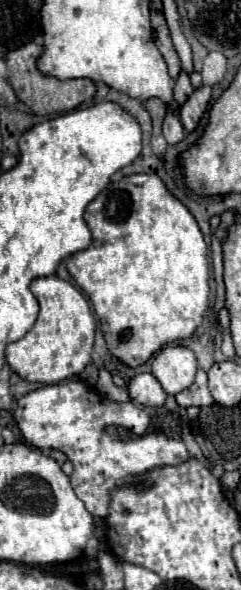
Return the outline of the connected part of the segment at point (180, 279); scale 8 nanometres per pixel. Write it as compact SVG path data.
M132 174L132 176L124 176L120 180L114 180L110 182L88 206L86 206L86 212L84 212L84 220L90 228L90 234L92 234L92 244L86 248L86 250L80 250L80 252L74 252L68 260L68 272L70 276L76 280L76 284L84 290L84 294L90 298L92 302L92 309L94 310L96 317L99 320L100 330L104 334L104 340L106 340L106 346L110 350L112 356L116 356L120 362L136 368L140 364L144 364L150 356L154 356L156 352L160 352L164 346L176 342L176 340L184 340L184 338L190 338L196 328L202 324L204 320L204 314L208 312L210 308L210 266L208 266L208 246L204 242L204 236L194 220L194 216L188 212L188 208L178 202L170 192L168 188L164 186L164 182L156 176L156 174Z

